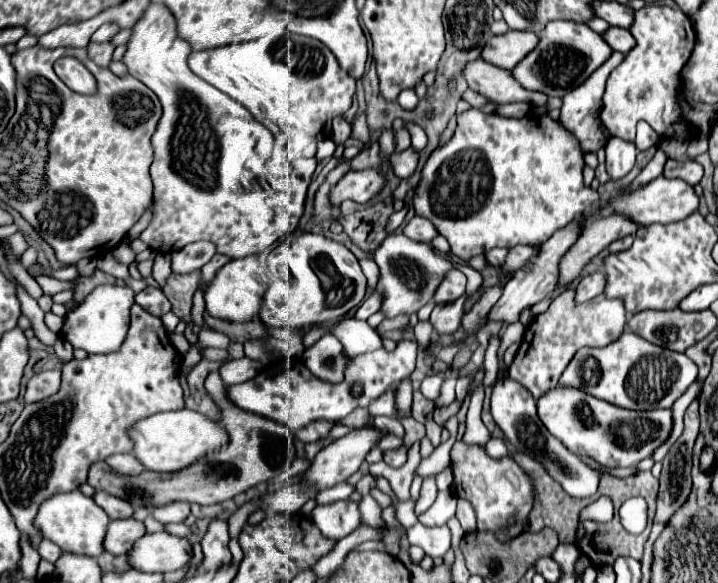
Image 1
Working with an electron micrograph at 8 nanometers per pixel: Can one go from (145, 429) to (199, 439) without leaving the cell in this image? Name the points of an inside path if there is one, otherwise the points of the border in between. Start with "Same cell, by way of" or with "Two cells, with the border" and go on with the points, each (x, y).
Same cell, by way of (172, 441)

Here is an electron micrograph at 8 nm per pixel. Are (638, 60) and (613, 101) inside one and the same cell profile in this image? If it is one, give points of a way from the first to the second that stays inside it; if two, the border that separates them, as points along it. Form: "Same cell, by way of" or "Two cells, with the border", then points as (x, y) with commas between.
Same cell, by way of (632, 81), (616, 94)

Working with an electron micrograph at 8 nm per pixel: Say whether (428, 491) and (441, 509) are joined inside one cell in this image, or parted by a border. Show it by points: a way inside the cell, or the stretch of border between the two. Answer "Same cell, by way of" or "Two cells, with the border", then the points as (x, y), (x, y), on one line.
Two cells, with the border (418, 515), (423, 514), (432, 506), (436, 501), (439, 491)

